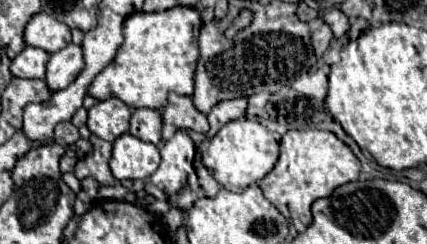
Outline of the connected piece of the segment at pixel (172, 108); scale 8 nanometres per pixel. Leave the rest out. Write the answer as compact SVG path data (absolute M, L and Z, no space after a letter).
M169 94L169 102L165 106L163 122L165 124L175 124L179 130L195 130L195 132L201 132L201 134L205 134L209 130L207 116L201 114L193 106L189 96Z

